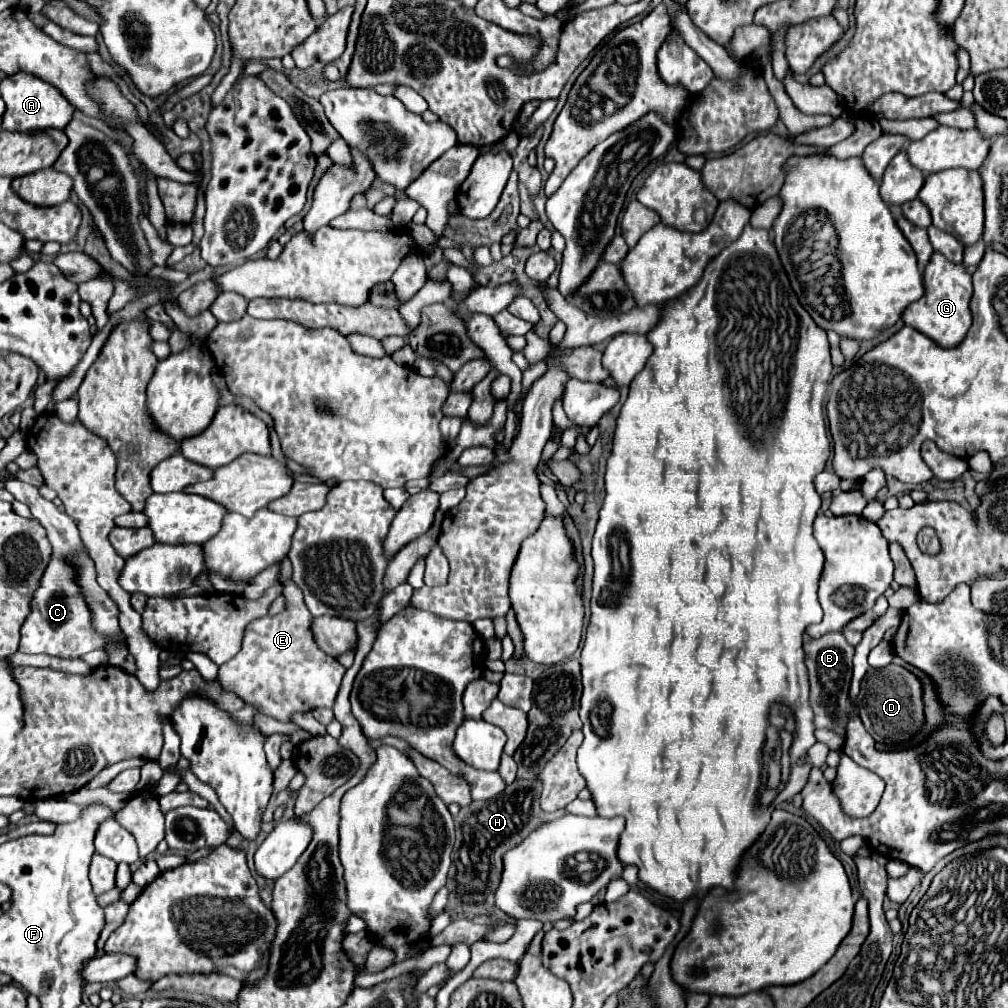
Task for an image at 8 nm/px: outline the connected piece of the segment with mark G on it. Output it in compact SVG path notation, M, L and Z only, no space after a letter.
M934 252L924 270L924 290L926 290L924 296L918 302L910 304L902 314L904 324L916 328L918 332L926 334L944 348L956 346L958 342L962 342L972 324L972 312L970 312L972 276L968 274L964 264L954 264L946 260L940 252Z

